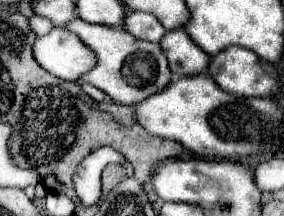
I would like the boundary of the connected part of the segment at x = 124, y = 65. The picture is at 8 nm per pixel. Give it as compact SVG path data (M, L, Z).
M72 19L64 25L66 31L80 37L80 41L96 55L96 65L88 75L82 75L78 85L90 83L102 89L112 101L122 105L138 103L148 95L164 89L170 83L170 69L166 55L160 51L158 43L140 43L140 39L132 39L122 27L108 27L108 25L92 25L82 19Z

